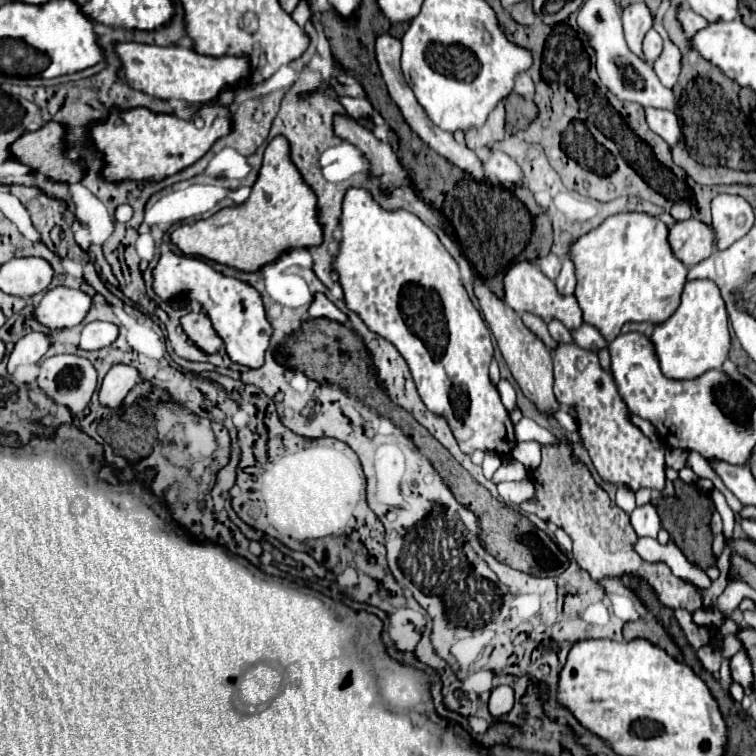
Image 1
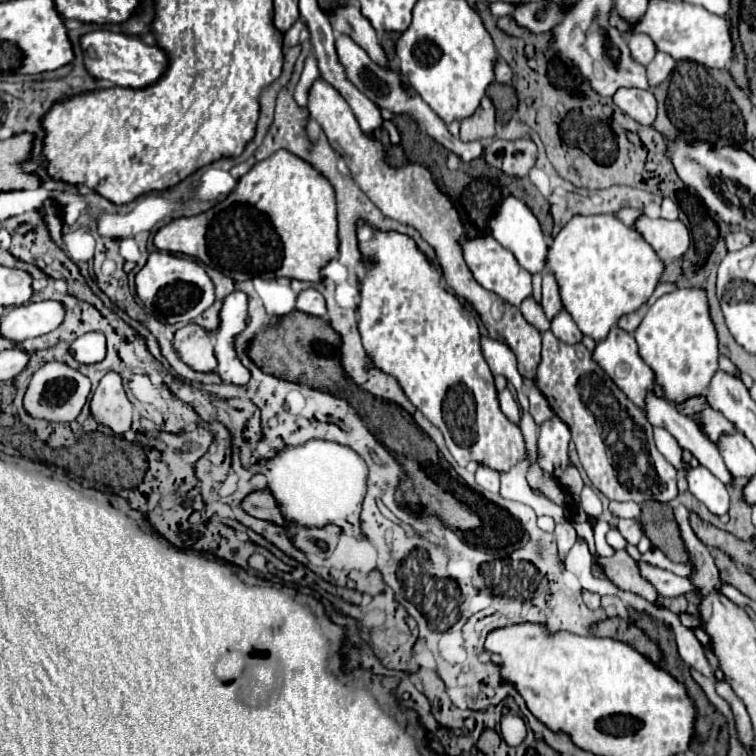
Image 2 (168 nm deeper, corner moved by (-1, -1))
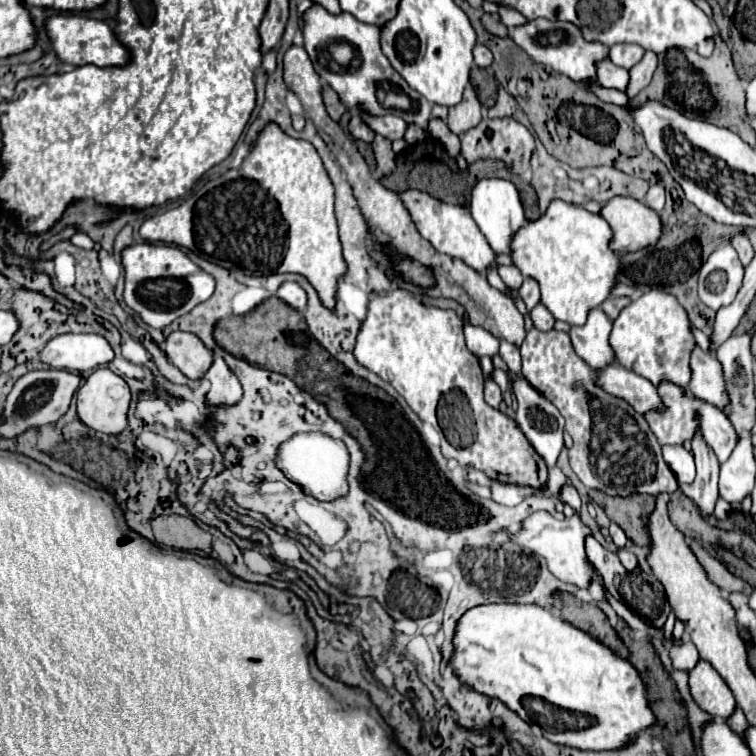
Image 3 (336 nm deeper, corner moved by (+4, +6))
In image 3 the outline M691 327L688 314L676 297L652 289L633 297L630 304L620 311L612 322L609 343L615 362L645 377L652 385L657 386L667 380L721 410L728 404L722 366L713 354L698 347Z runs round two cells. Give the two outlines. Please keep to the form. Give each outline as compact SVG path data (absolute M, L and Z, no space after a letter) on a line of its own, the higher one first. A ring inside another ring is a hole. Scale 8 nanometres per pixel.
M652 289L633 297L612 322L609 343L615 362L645 377L652 385L657 386L667 380L687 389L691 381L691 352L697 345L691 327L686 310L672 294Z
M698 345L692 349L689 366L691 381L686 391L697 399L723 409L728 404L727 388L722 374L722 366L715 356L702 351Z

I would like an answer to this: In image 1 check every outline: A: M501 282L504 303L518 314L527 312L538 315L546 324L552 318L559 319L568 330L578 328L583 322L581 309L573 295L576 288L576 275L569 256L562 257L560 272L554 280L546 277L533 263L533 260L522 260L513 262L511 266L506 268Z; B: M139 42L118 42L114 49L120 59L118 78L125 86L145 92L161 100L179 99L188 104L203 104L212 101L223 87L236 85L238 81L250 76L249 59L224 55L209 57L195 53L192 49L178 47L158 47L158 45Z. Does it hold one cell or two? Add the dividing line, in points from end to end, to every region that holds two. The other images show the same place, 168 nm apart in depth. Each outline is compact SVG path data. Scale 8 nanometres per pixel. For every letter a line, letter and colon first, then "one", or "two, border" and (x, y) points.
A: two, border (553, 280), (555, 288), (561, 294), (564, 296), (572, 295)
B: one

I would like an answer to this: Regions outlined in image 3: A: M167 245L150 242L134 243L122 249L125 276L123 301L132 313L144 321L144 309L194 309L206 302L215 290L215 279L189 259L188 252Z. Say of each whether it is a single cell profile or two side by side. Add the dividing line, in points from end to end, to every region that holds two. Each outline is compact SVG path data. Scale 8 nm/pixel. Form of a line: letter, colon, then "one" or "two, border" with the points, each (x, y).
A: one

